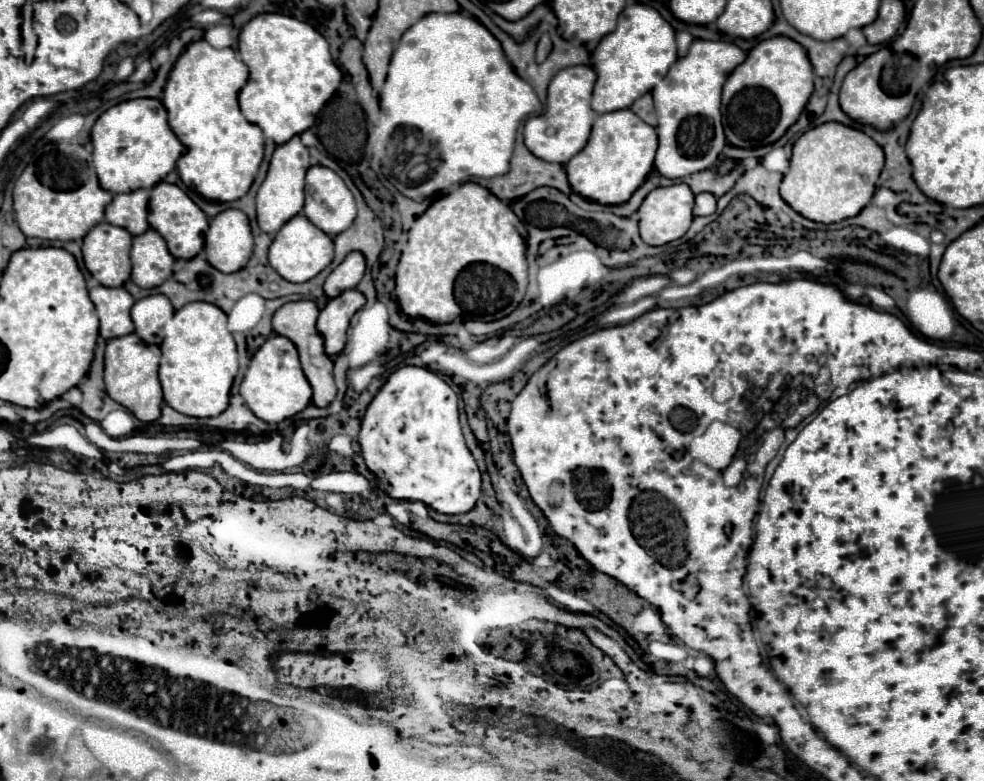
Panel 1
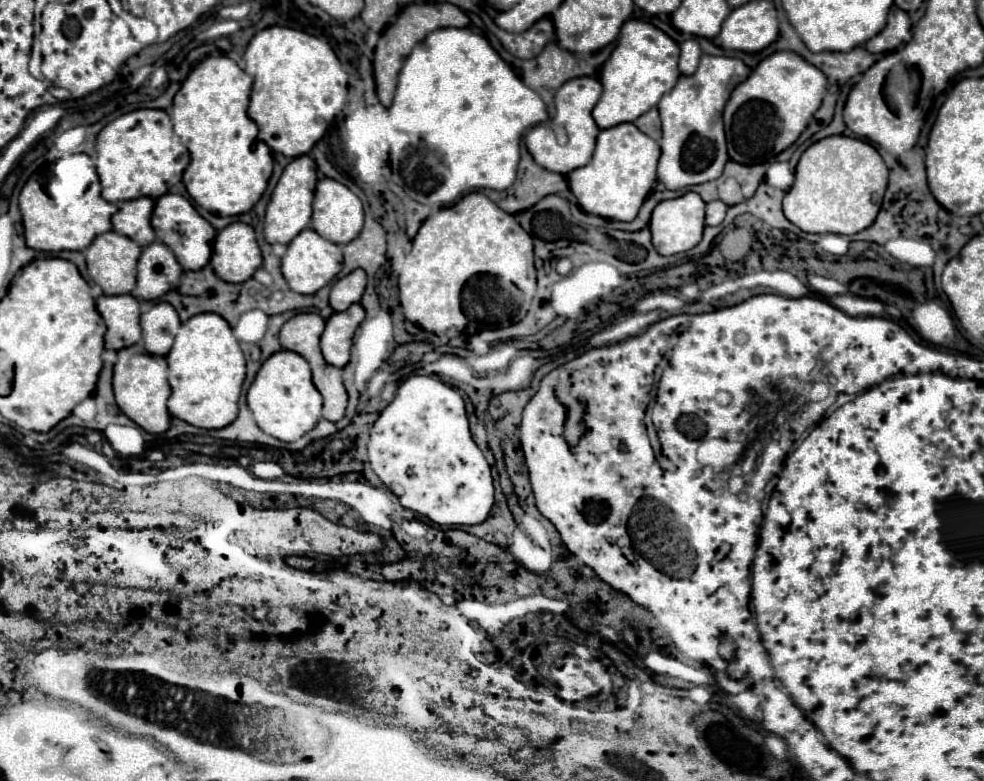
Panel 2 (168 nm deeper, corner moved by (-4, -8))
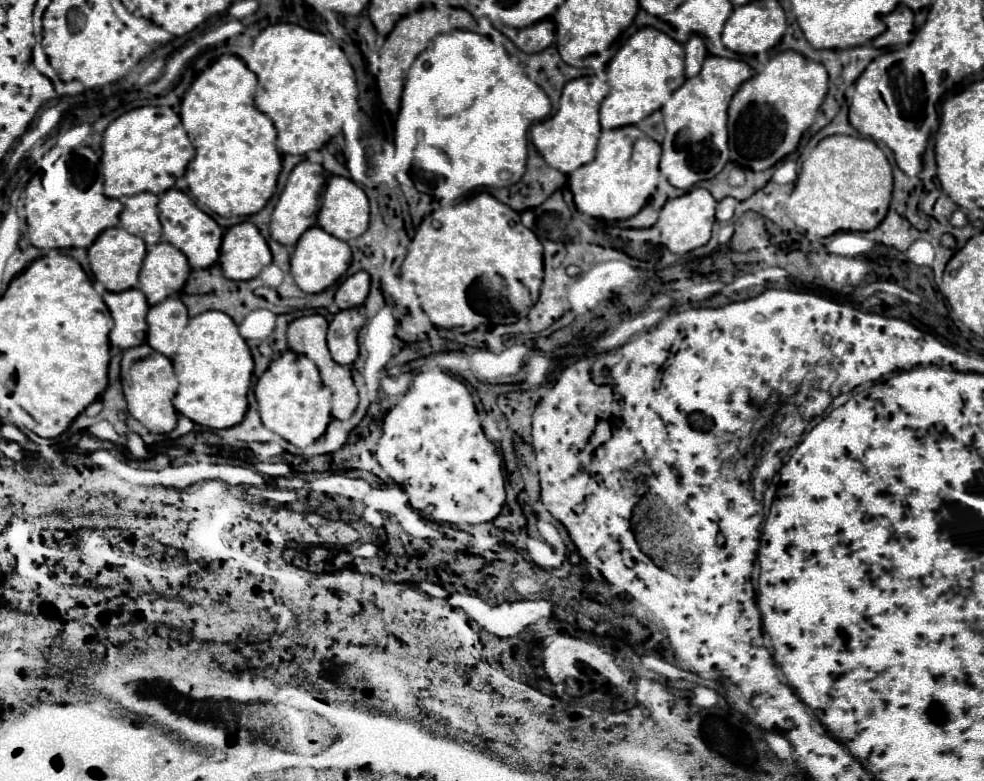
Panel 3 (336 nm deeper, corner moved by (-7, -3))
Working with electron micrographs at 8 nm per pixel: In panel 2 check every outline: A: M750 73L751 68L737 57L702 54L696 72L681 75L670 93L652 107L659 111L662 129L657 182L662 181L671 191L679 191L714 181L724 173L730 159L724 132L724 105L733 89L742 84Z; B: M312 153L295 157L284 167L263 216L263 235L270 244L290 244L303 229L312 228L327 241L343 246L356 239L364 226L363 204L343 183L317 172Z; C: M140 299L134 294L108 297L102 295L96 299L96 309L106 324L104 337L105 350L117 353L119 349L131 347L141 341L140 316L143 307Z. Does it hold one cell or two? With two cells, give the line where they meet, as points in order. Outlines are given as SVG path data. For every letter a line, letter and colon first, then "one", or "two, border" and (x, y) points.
A: one
B: two, border (320, 175), (314, 187), (309, 227)
C: one

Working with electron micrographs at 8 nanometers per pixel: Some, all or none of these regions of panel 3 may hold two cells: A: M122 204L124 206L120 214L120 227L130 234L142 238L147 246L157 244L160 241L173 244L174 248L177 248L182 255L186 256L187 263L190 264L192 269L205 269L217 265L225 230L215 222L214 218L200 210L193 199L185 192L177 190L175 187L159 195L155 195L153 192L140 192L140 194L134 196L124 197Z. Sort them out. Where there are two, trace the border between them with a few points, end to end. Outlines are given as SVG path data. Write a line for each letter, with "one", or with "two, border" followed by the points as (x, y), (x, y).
A: two, border (158, 195), (157, 208), (159, 211), (162, 240)

